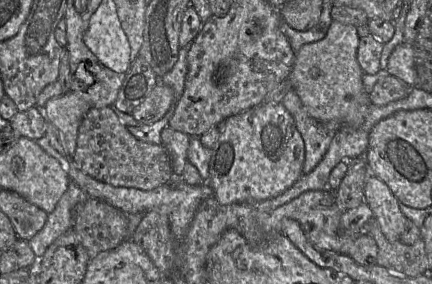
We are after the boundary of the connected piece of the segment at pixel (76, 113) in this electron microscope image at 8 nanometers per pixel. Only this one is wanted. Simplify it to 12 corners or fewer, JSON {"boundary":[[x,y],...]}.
{"boundary":[[74,91],[48,100],[46,119],[71,159],[92,106]]}

